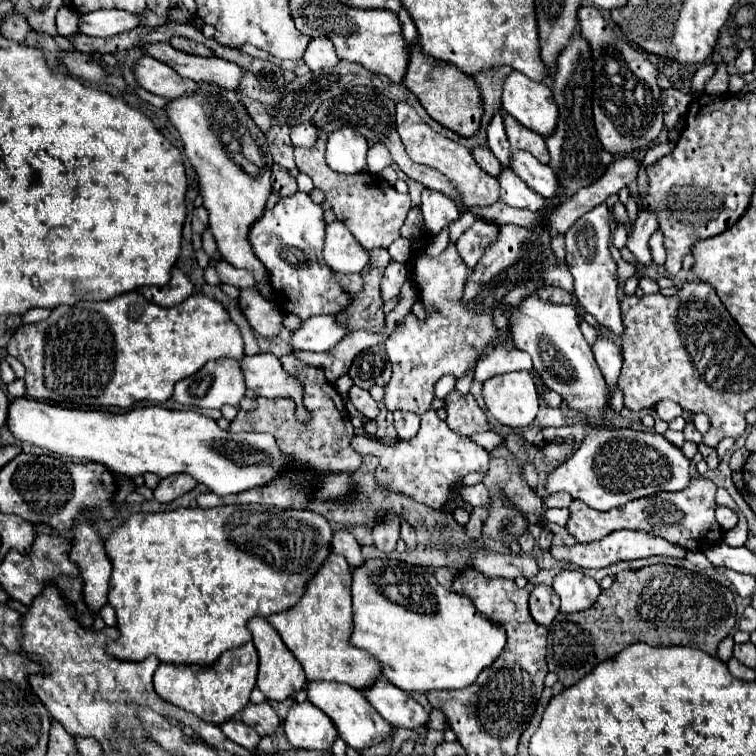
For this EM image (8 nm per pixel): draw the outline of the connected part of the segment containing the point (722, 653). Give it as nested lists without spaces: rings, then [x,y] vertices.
[[[727,636],[721,644],[719,644],[719,652],[717,652],[717,658],[721,658],[723,662],[727,662],[731,656],[733,656],[733,646],[735,646],[735,642],[733,642],[733,636]]]

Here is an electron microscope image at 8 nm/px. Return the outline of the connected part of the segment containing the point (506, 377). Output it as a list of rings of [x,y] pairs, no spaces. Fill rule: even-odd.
[[[507,372],[483,384],[487,414],[509,428],[529,426],[539,410],[539,394],[529,372]]]

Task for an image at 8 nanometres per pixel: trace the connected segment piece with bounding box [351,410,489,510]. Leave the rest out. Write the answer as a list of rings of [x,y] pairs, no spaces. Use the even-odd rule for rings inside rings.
[[[427,410],[421,416],[421,430],[411,440],[399,440],[395,444],[386,445],[369,436],[355,435],[351,447],[363,456],[379,456],[377,480],[381,484],[385,484],[393,492],[407,494],[435,510],[439,510],[447,502],[451,486],[461,482],[465,474],[489,470],[489,454],[481,446],[473,444],[467,436],[453,432],[443,420],[437,418],[435,410]]]

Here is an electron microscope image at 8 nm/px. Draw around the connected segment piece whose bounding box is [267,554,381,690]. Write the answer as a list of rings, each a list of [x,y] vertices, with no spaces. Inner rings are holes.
[[[331,554],[307,584],[301,600],[293,608],[273,614],[267,620],[271,620],[271,626],[275,626],[285,646],[303,666],[307,682],[335,680],[345,682],[357,690],[367,690],[371,684],[375,684],[377,678],[381,678],[379,662],[375,662],[369,652],[363,652],[349,642],[353,628],[351,568],[343,556]]]

